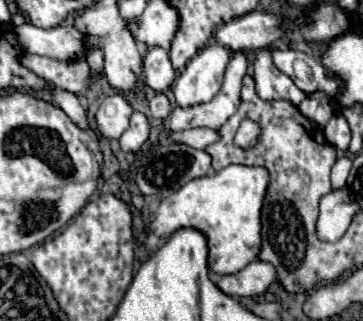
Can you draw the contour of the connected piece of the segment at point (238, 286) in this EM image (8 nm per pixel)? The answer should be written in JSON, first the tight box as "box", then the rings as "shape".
{"box":[216,261,274,297],"shape":[[[252,261],[234,275],[224,275],[216,287],[230,297],[262,297],[274,283],[274,267],[266,261]]]}

